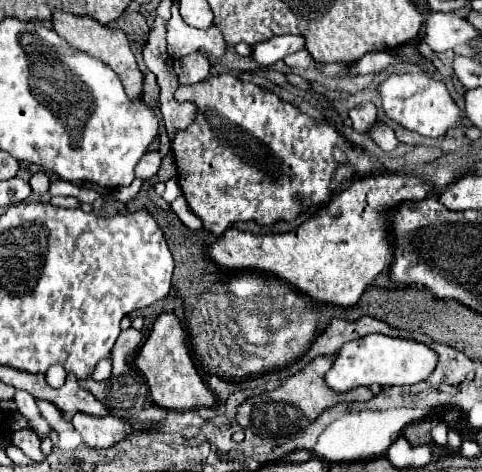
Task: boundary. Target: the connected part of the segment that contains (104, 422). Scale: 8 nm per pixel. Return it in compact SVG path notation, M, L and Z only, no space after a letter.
M77 413L73 417L73 427L83 435L85 445L89 447L113 447L119 441L127 439L131 433L139 431L159 431L161 425L157 421L129 421L117 417L93 417L85 413Z

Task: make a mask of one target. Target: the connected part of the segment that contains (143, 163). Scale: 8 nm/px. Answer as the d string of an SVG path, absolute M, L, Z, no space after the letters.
M151 151L147 155L141 157L141 161L135 167L135 175L141 179L149 179L153 177L157 171L161 169L161 153L159 151Z

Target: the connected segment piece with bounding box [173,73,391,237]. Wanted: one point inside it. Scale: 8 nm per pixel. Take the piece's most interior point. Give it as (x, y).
(249, 156)

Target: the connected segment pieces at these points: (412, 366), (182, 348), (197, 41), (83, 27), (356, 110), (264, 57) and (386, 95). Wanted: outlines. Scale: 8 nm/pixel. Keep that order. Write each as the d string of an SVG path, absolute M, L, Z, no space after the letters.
M371 333L367 337L349 341L341 347L339 355L333 361L331 371L325 375L325 381L335 391L349 391L353 387L391 387L391 385L413 385L427 379L437 367L439 355L425 343L403 339L403 337L387 337L381 333Z
M173 313L159 315L159 319L155 321L155 325L151 329L151 335L139 349L133 363L143 371L147 385L149 385L151 399L159 407L175 409L175 411L187 411L193 407L215 407L217 399L201 381L193 361L191 361L181 321Z
M179 3L171 7L171 21L167 23L167 49L173 59L185 57L195 51L205 51L207 57L221 57L225 53L225 41L221 31L211 25L207 31L185 25L179 15Z
M55 11L51 23L53 23L53 29L63 39L67 39L73 47L77 47L77 49L81 49L81 51L85 51L85 53L101 59L105 65L109 65L119 75L119 79L121 79L121 83L123 83L123 87L125 87L125 91L127 91L129 97L137 99L141 95L141 89L143 89L143 73L139 71L139 67L135 63L135 57L133 57L133 51L131 51L131 43L127 39L125 31L111 29L107 25L101 25L101 23L97 23L97 19L87 17L87 15L77 17L77 15L69 13L69 11Z
M369 101L367 103L359 103L349 111L349 117L353 121L355 131L367 133L365 129L369 129L377 119L377 107L373 103L369 103Z
M281 35L273 37L261 43L251 45L251 59L255 59L259 65L271 65L279 59L283 59L289 53L305 49L305 41L299 35Z
M403 73L403 75L389 75L381 87L379 93L383 97L383 111L389 119L395 123L417 131L427 137L441 137L449 129L459 127L463 115L457 103L451 99L447 87L443 81L437 81L429 75L419 75L419 73Z

